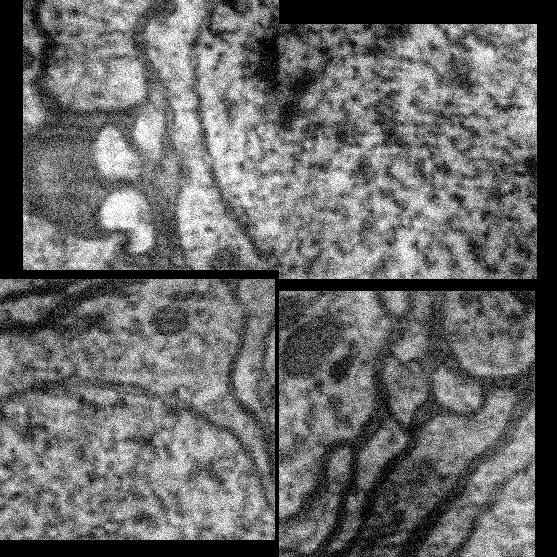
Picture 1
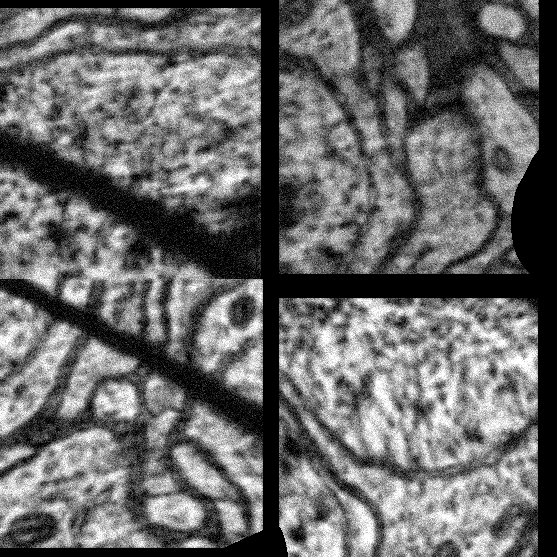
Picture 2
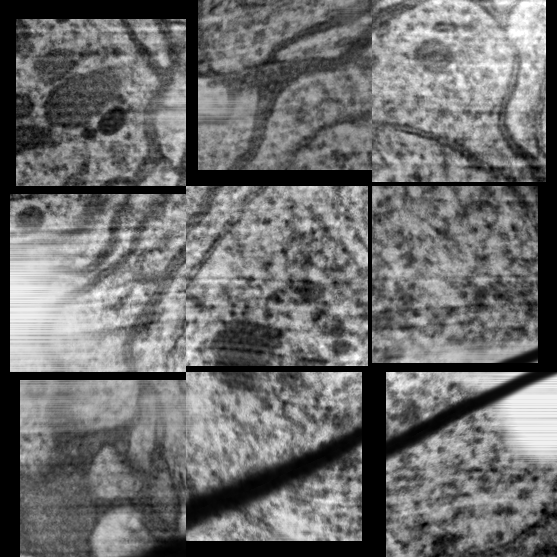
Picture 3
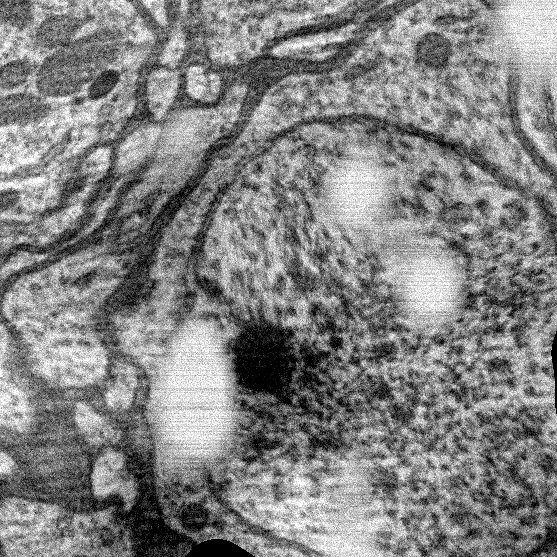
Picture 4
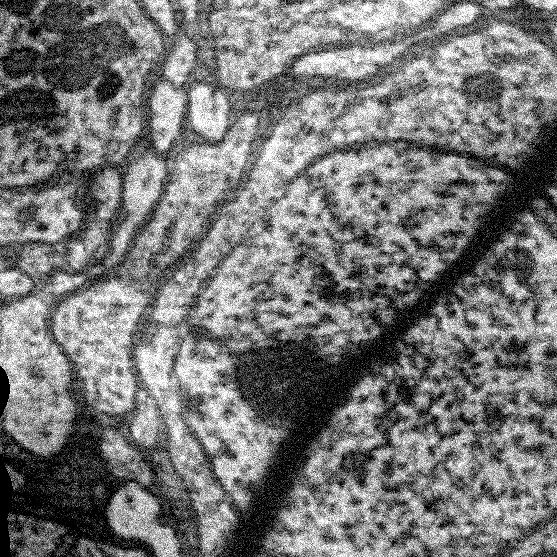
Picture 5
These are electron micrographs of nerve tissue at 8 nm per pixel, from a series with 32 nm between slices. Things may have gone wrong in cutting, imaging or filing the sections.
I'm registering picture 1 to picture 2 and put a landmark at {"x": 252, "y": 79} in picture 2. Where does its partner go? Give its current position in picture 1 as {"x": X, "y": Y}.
{"x": 263, "y": 222}

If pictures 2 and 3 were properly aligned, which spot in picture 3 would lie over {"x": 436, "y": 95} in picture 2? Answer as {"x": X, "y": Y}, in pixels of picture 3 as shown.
{"x": 83, "y": 452}

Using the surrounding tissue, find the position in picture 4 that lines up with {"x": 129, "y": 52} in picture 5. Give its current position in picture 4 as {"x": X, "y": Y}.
{"x": 125, "y": 51}

